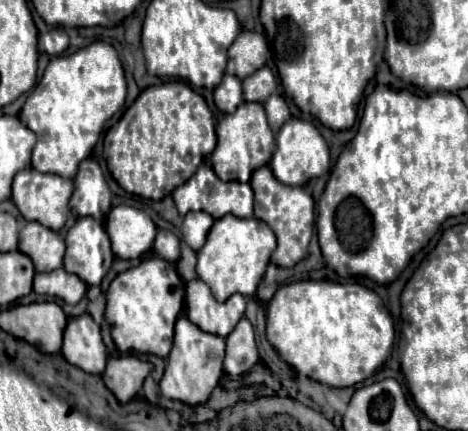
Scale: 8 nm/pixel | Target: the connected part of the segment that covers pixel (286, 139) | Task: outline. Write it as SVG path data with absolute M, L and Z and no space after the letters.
M289 119L285 127L281 127L281 131L277 133L277 149L273 153L269 167L273 175L281 179L281 183L305 185L309 179L329 171L329 147L321 133L315 129L315 125L301 119Z

